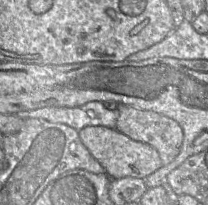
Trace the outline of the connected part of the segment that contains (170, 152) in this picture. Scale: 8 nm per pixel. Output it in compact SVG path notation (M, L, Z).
M119 104L116 129L135 141L155 148L163 165L170 164L178 156L184 141L183 129L176 120L123 104Z

